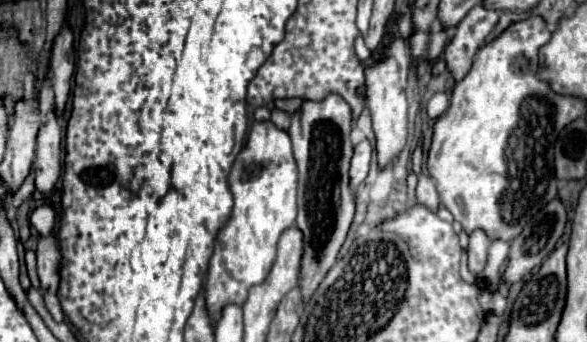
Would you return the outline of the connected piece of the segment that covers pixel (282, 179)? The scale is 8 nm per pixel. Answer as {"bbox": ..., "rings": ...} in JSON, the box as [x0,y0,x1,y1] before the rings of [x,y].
{"bbox":[205,121,297,323],"rings":[[[255,121],[251,125],[245,149],[237,155],[231,167],[229,185],[235,203],[231,217],[217,233],[205,283],[205,301],[213,323],[219,319],[223,305],[243,305],[249,287],[265,281],[269,269],[273,267],[281,233],[295,225],[297,163],[293,161],[293,149],[287,131],[275,127],[271,121]]]}

